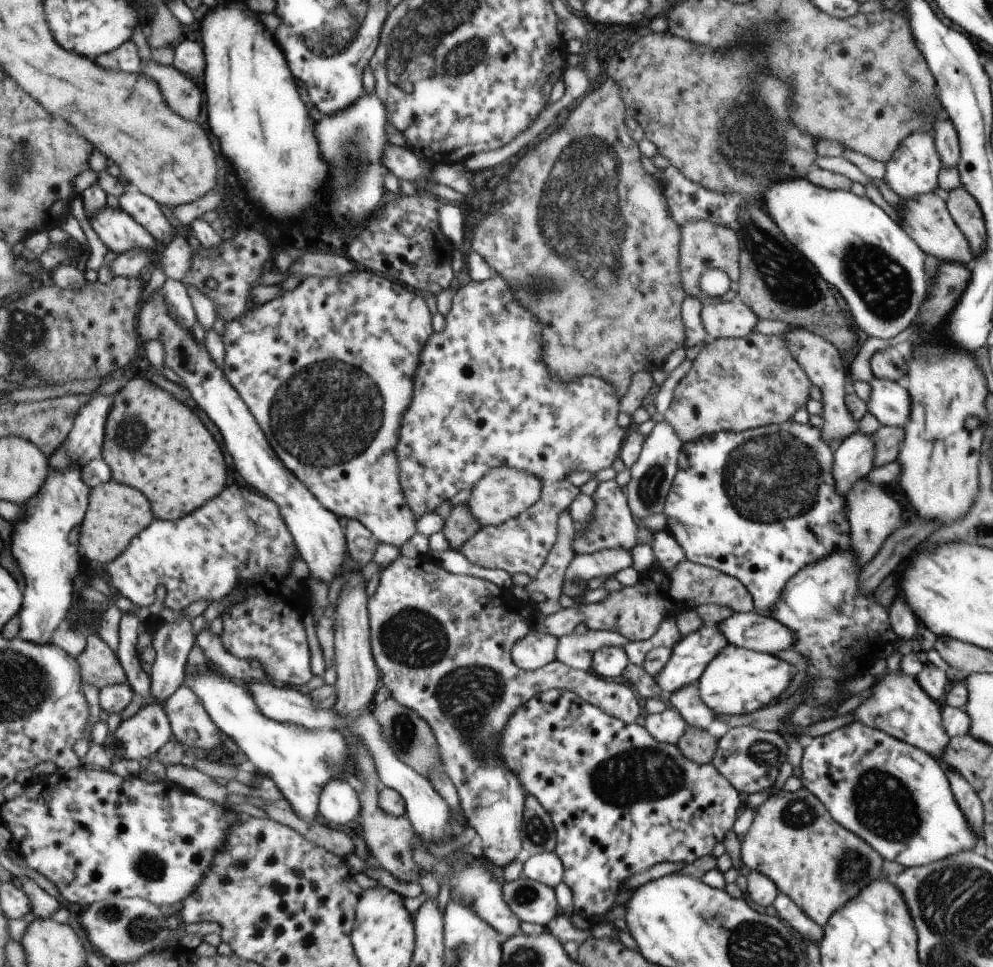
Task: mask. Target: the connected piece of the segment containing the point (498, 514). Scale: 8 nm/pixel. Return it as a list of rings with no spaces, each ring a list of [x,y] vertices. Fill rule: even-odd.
[[[499,466],[488,470],[475,485],[472,486],[466,504],[473,518],[477,518],[480,526],[497,526],[524,513],[531,505],[535,505],[540,498],[543,484],[533,474],[523,470],[515,470],[509,466]]]

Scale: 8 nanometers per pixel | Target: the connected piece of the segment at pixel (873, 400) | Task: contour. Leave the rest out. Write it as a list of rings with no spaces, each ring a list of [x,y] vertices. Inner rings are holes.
[[[873,377],[868,382],[871,392],[869,392],[869,400],[867,400],[867,410],[871,415],[875,416],[875,420],[880,422],[880,426],[903,426],[907,420],[907,408],[909,408],[909,394],[901,388],[903,383],[891,382],[890,380],[877,380]]]

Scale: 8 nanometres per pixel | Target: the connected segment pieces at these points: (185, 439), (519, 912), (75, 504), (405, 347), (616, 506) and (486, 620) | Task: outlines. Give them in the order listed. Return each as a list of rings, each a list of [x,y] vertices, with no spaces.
[[[139,377],[131,378],[115,394],[115,404],[107,419],[103,454],[111,466],[113,479],[137,486],[137,490],[149,494],[156,518],[167,521],[179,520],[205,506],[211,498],[219,496],[227,484],[225,456],[199,416],[189,406],[175,400],[169,392],[157,388],[151,380]]]
[[[528,878],[502,883],[501,894],[505,904],[509,904],[520,922],[531,922],[546,927],[546,922],[557,916],[555,894],[549,886]]]
[[[49,462],[49,476],[43,490],[22,506],[22,510],[27,508],[27,516],[15,526],[13,552],[27,578],[25,610],[19,614],[19,636],[23,640],[51,644],[53,632],[63,625],[61,622],[73,602],[73,588],[79,586],[75,580],[79,574],[85,574],[81,570],[81,564],[87,564],[81,551],[81,526],[85,524],[91,496],[92,489],[83,480],[83,467],[75,464],[75,468],[61,472],[51,468]]]
[[[353,268],[351,274],[339,276],[339,278],[329,278],[321,276],[309,276],[300,281],[299,285],[286,291],[281,296],[260,305],[253,310],[245,312],[238,320],[226,322],[223,333],[223,343],[225,348],[224,372],[229,378],[229,382],[237,388],[245,402],[248,403],[252,413],[256,415],[261,426],[265,426],[265,434],[269,434],[269,442],[272,443],[273,450],[283,460],[285,466],[309,487],[321,504],[334,512],[343,520],[357,520],[360,522],[381,544],[389,544],[399,548],[413,534],[415,534],[416,516],[409,510],[405,503],[404,492],[401,490],[400,479],[397,478],[397,460],[395,460],[395,444],[399,440],[399,428],[401,428],[401,416],[409,408],[409,398],[411,398],[411,382],[413,374],[417,370],[421,348],[425,342],[429,342],[431,336],[431,316],[415,292],[405,290],[403,285],[395,284],[378,273]]]
[[[613,479],[600,482],[590,497],[593,500],[593,520],[589,522],[587,532],[573,530],[571,549],[574,556],[589,556],[599,550],[611,550],[611,548],[621,548],[629,552],[629,548],[635,544],[635,524],[629,514],[628,500],[625,500],[619,486]]]
[[[401,555],[397,556],[391,564],[388,564],[382,569],[377,582],[377,587],[373,596],[367,600],[368,609],[368,626],[371,631],[371,646],[373,654],[373,662],[377,664],[377,670],[380,670],[381,684],[385,686],[390,692],[391,698],[403,706],[403,708],[409,708],[427,722],[433,733],[437,752],[442,764],[442,771],[447,774],[447,777],[451,780],[455,786],[457,798],[459,800],[459,808],[463,812],[464,820],[467,826],[473,828],[479,838],[481,838],[482,854],[483,858],[493,866],[507,866],[509,862],[513,861],[515,856],[518,856],[522,851],[521,848],[521,834],[523,833],[523,816],[524,816],[524,800],[527,794],[521,786],[520,780],[513,772],[509,772],[501,762],[499,758],[495,756],[495,748],[497,748],[497,738],[505,726],[505,722],[513,716],[513,712],[519,709],[520,706],[529,701],[529,698],[535,697],[536,694],[543,693],[544,691],[557,689],[572,692],[589,702],[589,704],[596,706],[600,711],[604,711],[605,714],[621,720],[625,724],[635,723],[635,718],[639,714],[639,706],[633,698],[633,692],[625,686],[625,684],[619,684],[619,682],[609,682],[607,679],[603,679],[593,672],[585,672],[585,670],[570,669],[565,664],[561,664],[559,661],[548,662],[547,665],[542,666],[535,670],[523,670],[516,665],[512,660],[511,652],[513,646],[513,640],[515,640],[515,628],[511,628],[511,594],[509,592],[503,592],[499,588],[495,588],[495,584],[491,584],[490,581],[473,577],[465,574],[452,574],[441,568],[428,556],[407,558]]]

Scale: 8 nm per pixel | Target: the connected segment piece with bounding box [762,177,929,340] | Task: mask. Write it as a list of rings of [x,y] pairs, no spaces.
[[[807,177],[783,178],[771,184],[762,195],[768,217],[790,243],[799,249],[813,266],[817,266],[821,278],[837,289],[837,294],[847,304],[855,326],[866,336],[893,338],[917,320],[917,310],[927,294],[927,278],[923,274],[923,251],[909,238],[879,206],[868,197],[859,197],[851,191],[827,190],[811,184]]]

